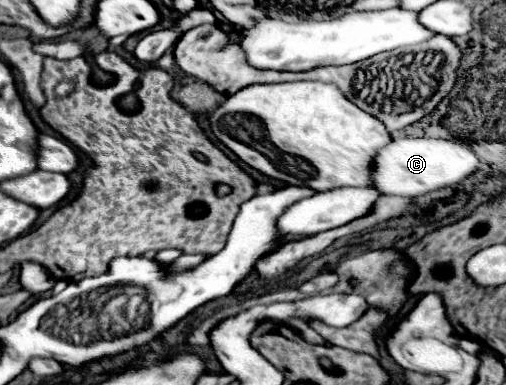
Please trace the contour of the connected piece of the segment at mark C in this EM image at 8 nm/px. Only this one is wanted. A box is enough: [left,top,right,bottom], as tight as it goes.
[374,139,480,197]

